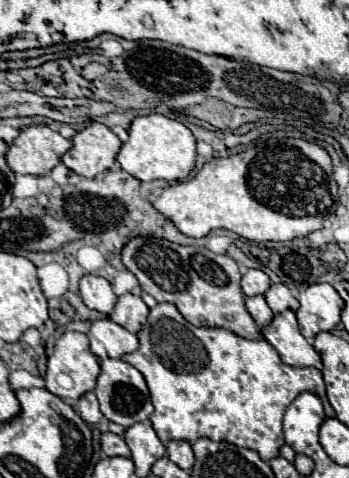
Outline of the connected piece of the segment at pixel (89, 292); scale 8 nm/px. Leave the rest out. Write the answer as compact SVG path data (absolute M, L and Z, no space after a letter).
M86 274L80 280L80 298L82 302L92 308L98 310L102 314L110 314L110 310L114 308L114 302L118 300L116 294L112 292L112 286L106 278L102 276L94 276L94 274Z

